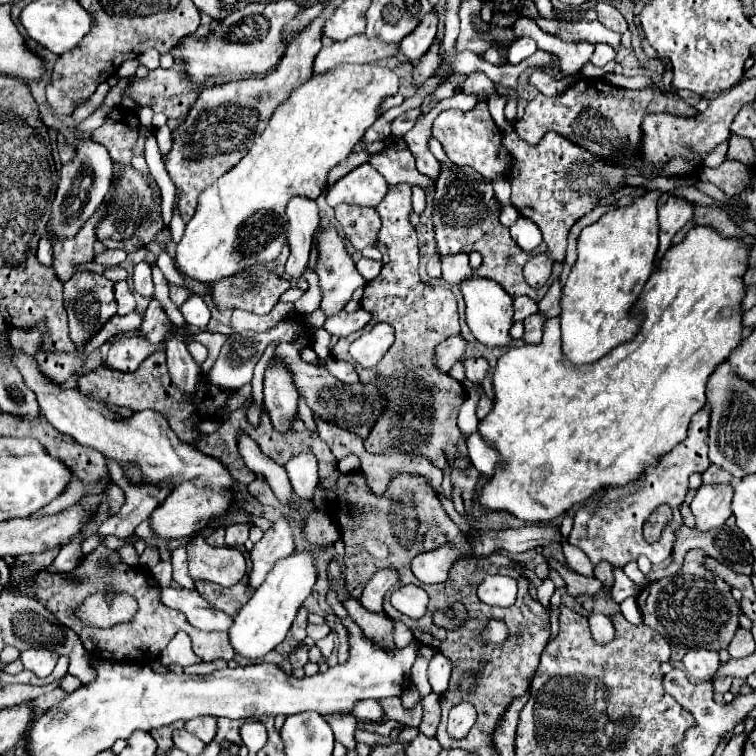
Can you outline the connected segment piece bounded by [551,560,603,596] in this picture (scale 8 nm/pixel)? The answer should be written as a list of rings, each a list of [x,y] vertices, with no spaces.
[[[551,560],[551,568],[557,570],[567,585],[567,593],[571,596],[594,595],[603,588],[600,580],[593,577],[585,577],[575,572],[568,571],[562,563]]]

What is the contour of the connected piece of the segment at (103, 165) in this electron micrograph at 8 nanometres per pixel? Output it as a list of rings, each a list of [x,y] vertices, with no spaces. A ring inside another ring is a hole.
[[[79,138],[75,144],[75,158],[63,164],[59,172],[57,194],[53,200],[53,214],[49,220],[49,230],[55,238],[73,238],[77,230],[89,220],[89,216],[99,208],[111,184],[113,162],[105,146],[93,142],[91,138]]]

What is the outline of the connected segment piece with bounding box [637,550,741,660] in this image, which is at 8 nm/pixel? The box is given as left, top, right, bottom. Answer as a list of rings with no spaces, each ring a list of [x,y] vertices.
[[[689,550],[683,568],[653,584],[647,584],[637,594],[637,606],[643,622],[663,634],[671,644],[671,660],[681,660],[687,650],[723,650],[729,646],[739,628],[741,608],[731,596],[731,588],[715,574],[705,570],[707,554],[703,550]]]

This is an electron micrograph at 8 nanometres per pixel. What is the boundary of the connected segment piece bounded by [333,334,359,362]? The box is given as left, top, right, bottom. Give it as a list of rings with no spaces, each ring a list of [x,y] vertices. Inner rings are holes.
[[[351,334],[351,336],[345,336],[345,338],[339,338],[339,342],[335,344],[335,348],[333,348],[333,356],[337,358],[337,360],[351,360],[349,358],[349,346],[351,346],[351,342],[353,340],[357,340],[359,336],[357,334]]]

